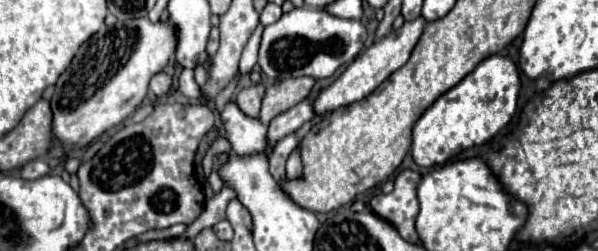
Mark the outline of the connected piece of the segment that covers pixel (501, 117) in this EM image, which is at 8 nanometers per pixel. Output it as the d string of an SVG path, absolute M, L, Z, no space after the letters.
M503 56L485 58L471 74L467 74L457 86L439 96L413 126L413 160L417 166L431 168L445 164L459 156L463 150L483 146L491 142L497 132L507 126L517 110L519 72L517 66Z

